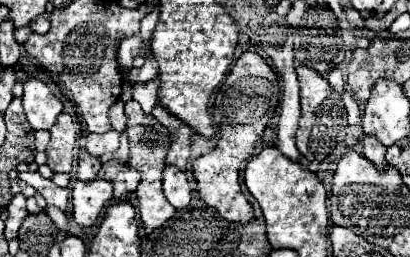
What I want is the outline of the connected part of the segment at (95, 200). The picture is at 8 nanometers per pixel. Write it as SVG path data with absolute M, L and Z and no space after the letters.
M103 179L89 181L87 185L83 185L81 181L75 181L71 195L73 195L71 197L73 221L79 227L91 227L95 225L105 205L113 199L113 185L111 181L103 181Z

